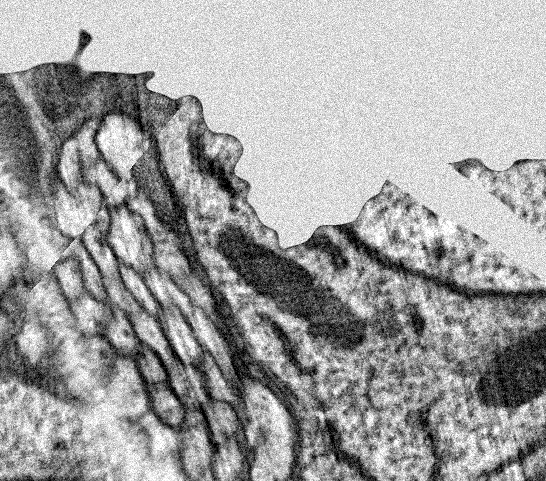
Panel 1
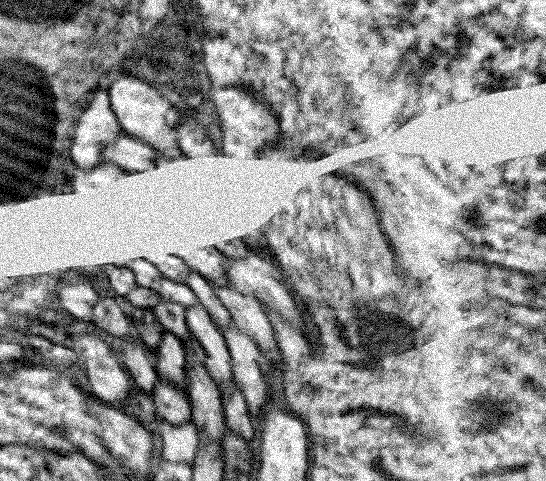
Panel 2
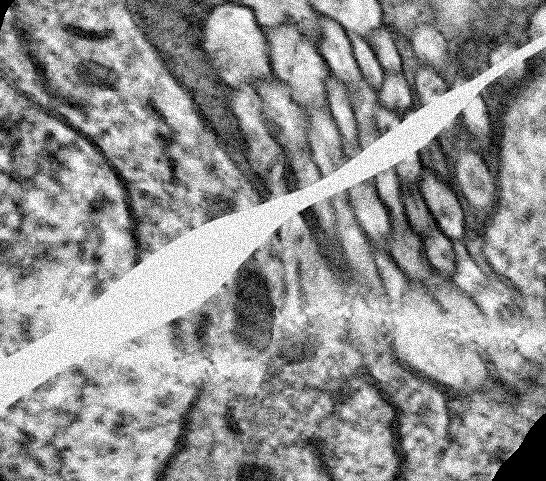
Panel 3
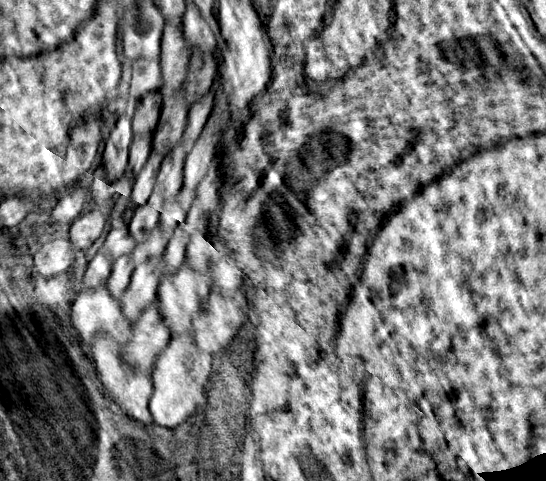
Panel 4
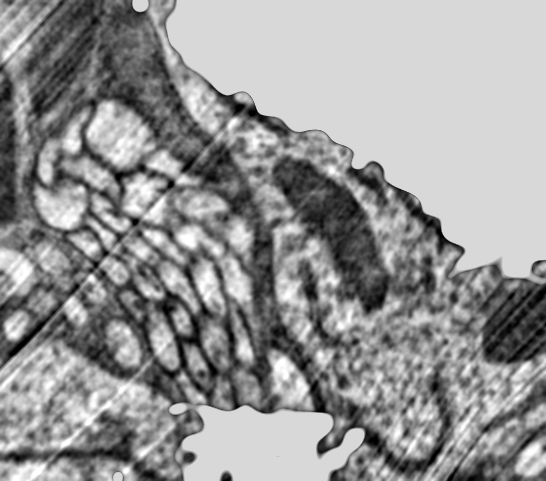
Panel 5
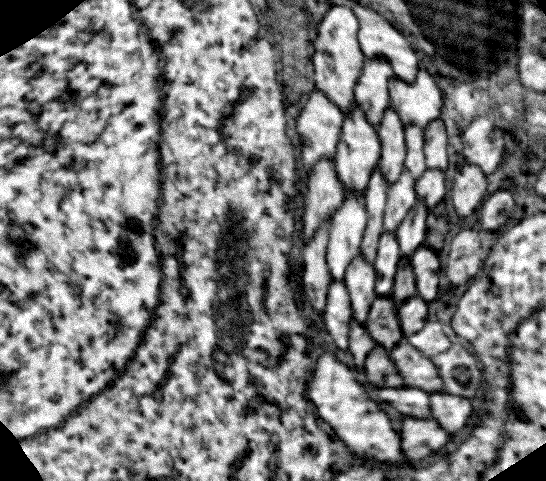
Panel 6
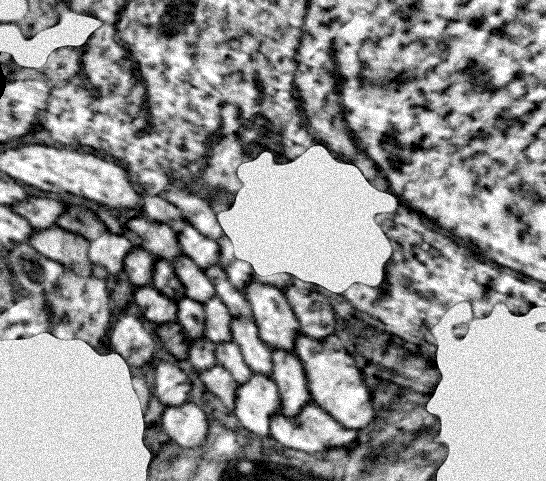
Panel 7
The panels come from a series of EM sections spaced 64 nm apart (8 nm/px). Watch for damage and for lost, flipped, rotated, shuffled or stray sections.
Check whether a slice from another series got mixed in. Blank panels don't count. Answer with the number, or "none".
none

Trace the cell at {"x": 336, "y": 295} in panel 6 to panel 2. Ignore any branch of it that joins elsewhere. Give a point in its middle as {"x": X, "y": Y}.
{"x": 248, "y": 381}

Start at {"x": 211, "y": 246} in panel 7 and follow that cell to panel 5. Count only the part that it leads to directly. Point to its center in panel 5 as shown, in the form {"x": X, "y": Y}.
{"x": 205, "y": 283}

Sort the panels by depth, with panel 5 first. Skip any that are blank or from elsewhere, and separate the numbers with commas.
5, 1, 3, 4, 6, 7, 2

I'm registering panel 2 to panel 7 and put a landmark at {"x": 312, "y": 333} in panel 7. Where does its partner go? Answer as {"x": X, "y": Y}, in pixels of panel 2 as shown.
{"x": 175, "y": 135}

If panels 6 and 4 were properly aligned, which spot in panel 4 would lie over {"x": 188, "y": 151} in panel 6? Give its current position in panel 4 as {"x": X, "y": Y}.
{"x": 308, "y": 306}

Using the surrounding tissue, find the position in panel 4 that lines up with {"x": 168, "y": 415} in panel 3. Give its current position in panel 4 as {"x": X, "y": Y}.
{"x": 455, "y": 187}

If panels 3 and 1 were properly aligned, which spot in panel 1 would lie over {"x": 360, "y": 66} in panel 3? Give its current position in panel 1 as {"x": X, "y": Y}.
{"x": 101, "y": 278}

